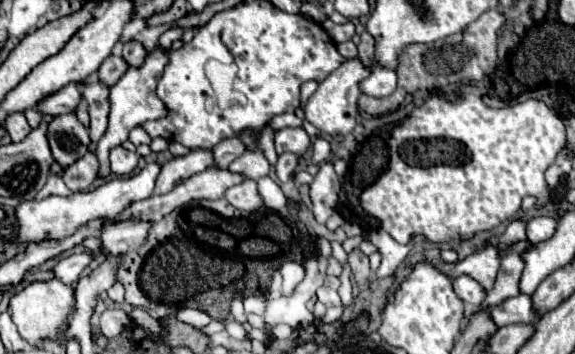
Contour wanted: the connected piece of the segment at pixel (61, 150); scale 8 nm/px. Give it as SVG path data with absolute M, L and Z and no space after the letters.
M76 111L56 115L48 123L46 139L54 159L62 167L76 163L88 151L88 129L78 121Z

